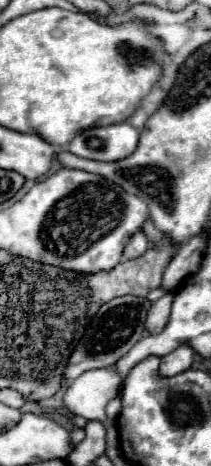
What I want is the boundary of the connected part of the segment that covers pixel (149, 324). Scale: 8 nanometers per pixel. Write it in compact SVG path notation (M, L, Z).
M166 294L160 300L152 302L152 308L150 308L150 314L146 320L146 328L150 334L158 334L168 324L170 310L172 310L172 298L174 298L174 294Z

